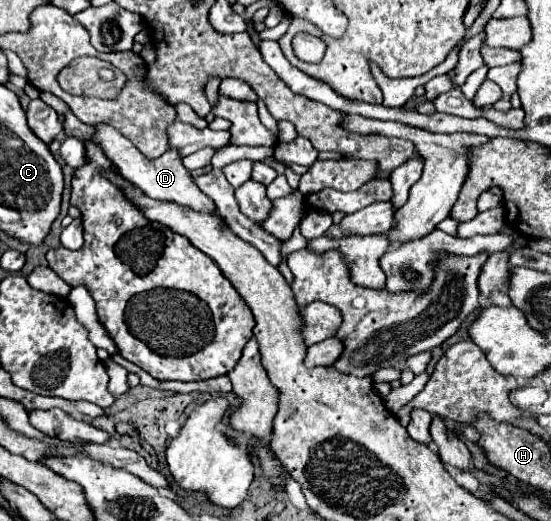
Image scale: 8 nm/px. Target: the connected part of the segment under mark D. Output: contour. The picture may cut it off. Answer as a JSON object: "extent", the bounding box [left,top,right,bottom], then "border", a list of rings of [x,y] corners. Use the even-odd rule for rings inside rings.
{"extent":[91,124,217,214],"border":[[[107,124],[93,126],[91,142],[103,150],[103,154],[111,160],[111,166],[123,178],[127,178],[129,182],[139,186],[147,196],[151,196],[155,200],[185,204],[185,206],[191,206],[193,210],[199,210],[199,212],[215,212],[217,214],[213,200],[207,198],[205,194],[201,194],[201,190],[197,190],[197,186],[193,184],[189,170],[183,166],[181,158],[177,156],[177,150],[167,150],[161,158],[153,158],[153,160],[145,158],[125,136],[121,136],[117,130],[113,130],[113,126],[107,126]]]}

